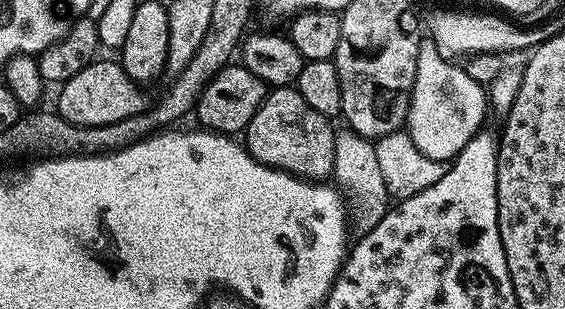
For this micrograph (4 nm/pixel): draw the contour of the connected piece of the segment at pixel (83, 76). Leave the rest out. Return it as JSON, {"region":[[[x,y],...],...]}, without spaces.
{"region":[[[98,58],[89,64],[75,78],[60,85],[55,111],[69,124],[79,126],[107,126],[119,122],[123,118],[131,118],[145,111],[147,101],[145,92],[138,81],[124,72],[120,63]]]}

